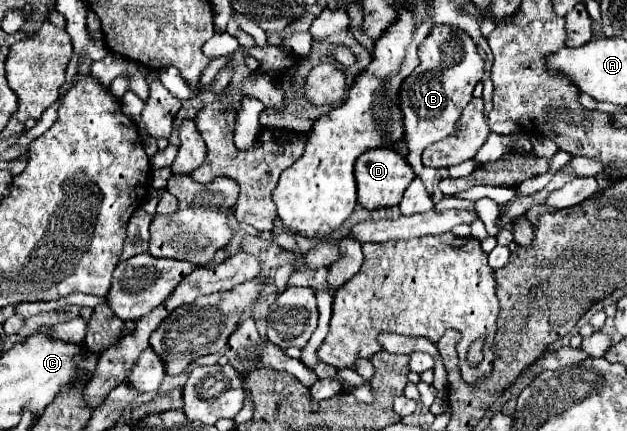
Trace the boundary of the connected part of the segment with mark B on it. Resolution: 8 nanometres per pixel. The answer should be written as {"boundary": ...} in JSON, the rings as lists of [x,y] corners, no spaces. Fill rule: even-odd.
{"boundary":[[[434,25],[418,53],[420,65],[412,71],[412,75],[406,77],[400,87],[400,109],[410,149],[408,163],[416,175],[424,171],[422,151],[452,133],[456,117],[460,117],[464,105],[468,105],[474,85],[484,75],[484,59],[480,57],[476,43],[462,29],[452,29],[450,25]]]}

